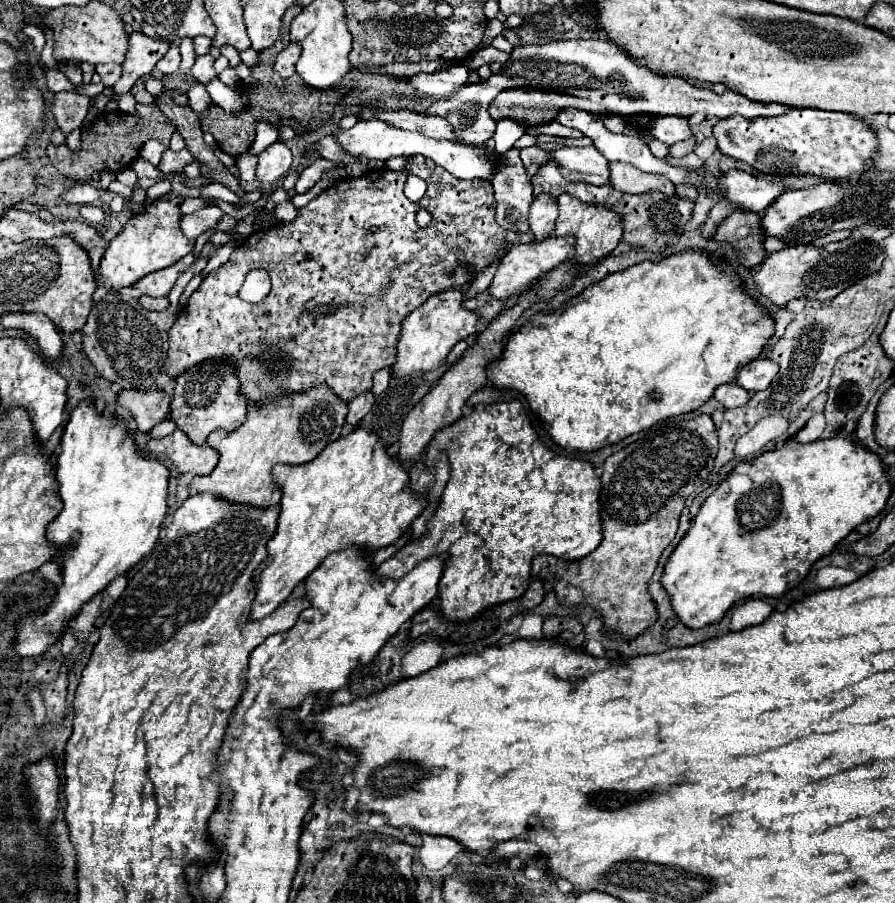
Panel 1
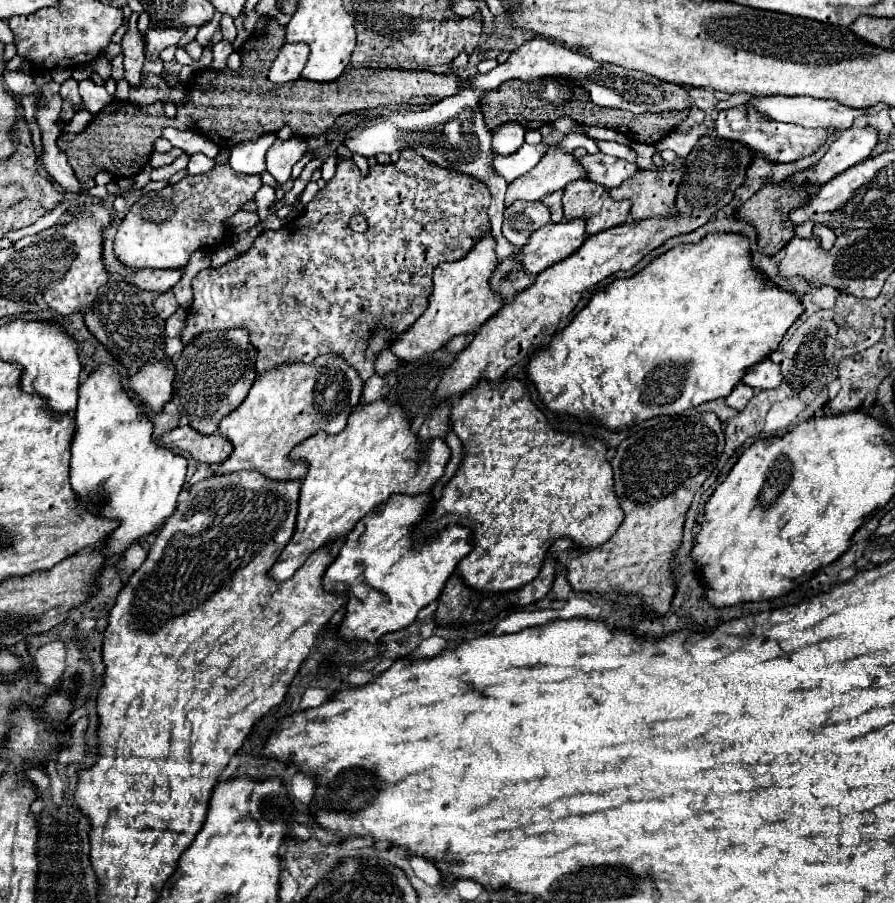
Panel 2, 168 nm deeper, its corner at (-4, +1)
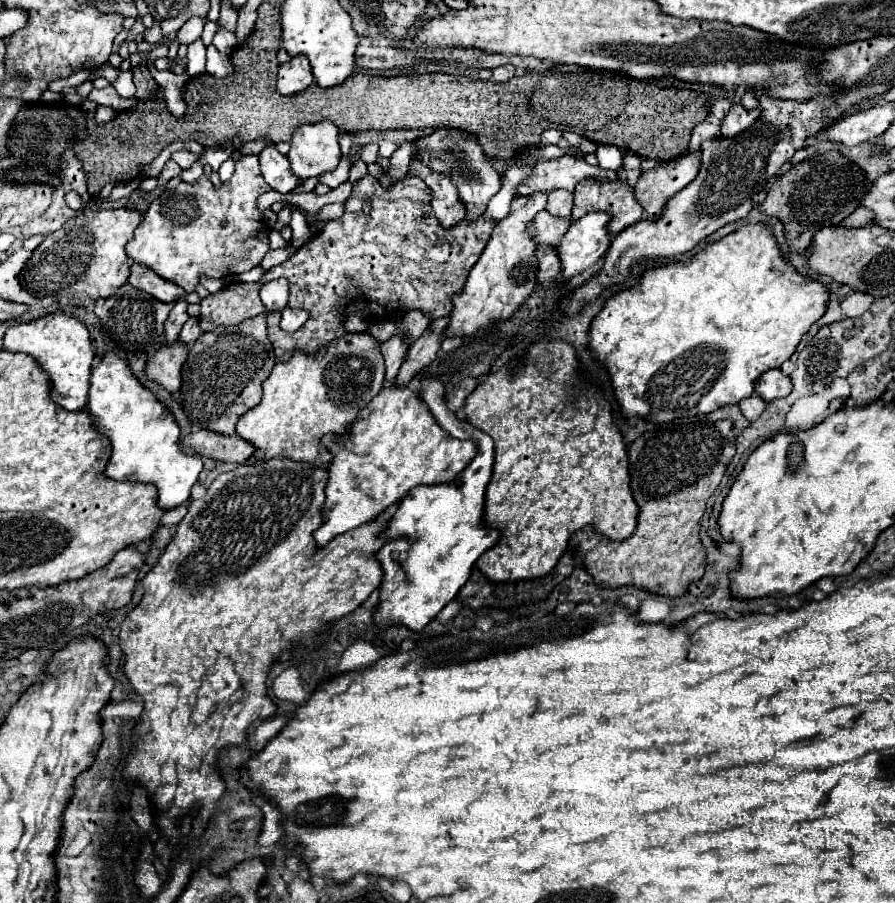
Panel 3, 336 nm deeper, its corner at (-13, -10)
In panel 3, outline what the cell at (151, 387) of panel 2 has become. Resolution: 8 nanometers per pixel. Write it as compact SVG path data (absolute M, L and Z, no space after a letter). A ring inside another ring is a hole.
M180 339L172 345L164 345L156 351L154 359L146 365L148 379L164 385L170 393L176 393L180 389L180 369L186 361L188 345Z

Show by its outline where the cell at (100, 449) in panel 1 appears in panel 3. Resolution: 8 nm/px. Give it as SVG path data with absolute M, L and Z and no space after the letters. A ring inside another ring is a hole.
M106 351L92 369L88 411L98 431L112 441L112 457L106 467L110 479L154 483L162 509L174 509L190 497L190 489L202 471L202 457L182 451L178 443L180 427L174 415L136 379L126 359L118 357L114 351Z

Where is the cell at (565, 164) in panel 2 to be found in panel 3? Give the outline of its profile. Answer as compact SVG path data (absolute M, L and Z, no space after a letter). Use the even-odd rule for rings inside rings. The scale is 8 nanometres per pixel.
M534 193L530 197L518 197L512 201L512 211L506 219L498 221L492 229L492 237L486 249L480 255L480 261L472 267L468 281L460 295L454 295L454 309L450 313L450 325L444 331L444 337L464 337L474 335L476 329L490 325L498 319L508 319L532 293L536 285L536 247L534 235L528 227L534 221L534 215L546 209L548 193Z

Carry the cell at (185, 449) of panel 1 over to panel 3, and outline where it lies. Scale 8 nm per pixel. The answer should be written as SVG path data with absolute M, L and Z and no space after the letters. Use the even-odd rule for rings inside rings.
M206 429L186 435L182 445L196 455L230 463L246 463L256 453L256 447L238 435L218 435Z

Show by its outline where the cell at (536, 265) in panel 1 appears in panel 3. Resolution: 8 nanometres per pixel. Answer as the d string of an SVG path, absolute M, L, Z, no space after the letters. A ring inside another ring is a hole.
M592 211L572 223L572 227L558 245L562 275L566 279L580 275L604 257L612 243L612 235L608 233L608 221L608 213Z

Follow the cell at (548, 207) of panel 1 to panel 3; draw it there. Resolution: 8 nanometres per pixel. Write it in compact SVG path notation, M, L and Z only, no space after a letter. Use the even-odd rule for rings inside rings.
M558 189L558 191L550 191L548 193L548 205L546 211L556 215L556 217L570 217L570 209L572 209L572 193Z

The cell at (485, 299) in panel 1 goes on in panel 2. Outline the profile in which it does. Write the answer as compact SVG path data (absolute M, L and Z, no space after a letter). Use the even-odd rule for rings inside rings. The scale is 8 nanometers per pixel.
M509 256L493 272L489 286L493 292L497 292L497 296L503 296L503 302L509 302L517 292L529 288L533 282L535 278L523 272L523 268L515 262L515 258Z

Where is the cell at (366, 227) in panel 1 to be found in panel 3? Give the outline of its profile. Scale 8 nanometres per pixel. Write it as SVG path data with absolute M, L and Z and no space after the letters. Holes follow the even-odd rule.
M366 175L362 181L354 185L354 191L350 199L344 203L344 215L336 221L328 221L324 229L314 235L310 243L300 247L286 263L272 267L270 271L264 273L264 277L256 283L232 283L218 293L202 299L200 303L200 327L202 331L212 331L218 325L238 325L244 319L256 317L258 313L264 313L264 305L260 301L260 285L272 281L272 279L288 279L290 283L290 299L288 307L292 309L304 309L310 313L308 321L296 331L296 333L284 333L278 323L280 323L280 311L270 311L268 313L268 339L274 345L276 361L288 361L290 355L296 349L302 349L306 353L318 351L322 345L328 345L332 339L338 339L346 335L342 321L346 315L352 311L362 311L364 315L376 315L376 313L394 313L394 311L412 311L420 309L428 319L440 319L446 317L452 311L452 295L458 295L466 283L466 277L474 263L480 259L490 233L492 233L494 221L486 221L480 217L474 223L458 223L452 229L444 229L438 225L434 211L430 207L430 189L426 183L418 177L402 179L390 185L388 191L380 187L380 183L372 177ZM370 201L372 213L364 215L362 205Z

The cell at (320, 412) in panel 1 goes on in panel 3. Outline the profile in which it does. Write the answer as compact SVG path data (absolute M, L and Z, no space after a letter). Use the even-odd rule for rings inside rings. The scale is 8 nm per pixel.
M348 333L342 339L336 339L334 343L328 343L328 347L318 349L318 353L304 353L294 351L292 357L284 363L276 363L270 377L262 383L264 395L260 405L246 411L242 419L236 425L236 433L250 441L262 455L256 457L256 461L266 461L274 457L290 457L300 459L304 463L314 465L326 465L330 463L332 455L326 451L320 443L320 439L326 433L344 433L348 423L354 421L358 411L366 407L374 399L374 395L380 393L384 387L384 357L380 353L380 341L376 341L370 333Z

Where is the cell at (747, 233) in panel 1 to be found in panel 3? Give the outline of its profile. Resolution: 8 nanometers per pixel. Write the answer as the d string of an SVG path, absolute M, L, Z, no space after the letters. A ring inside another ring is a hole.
M830 149L822 155L792 165L784 175L780 175L768 189L768 197L760 209L762 213L774 215L782 221L790 251L804 253L810 247L814 233L822 227L842 223L860 207L860 199L866 195L866 191L868 179L864 171L836 149Z

